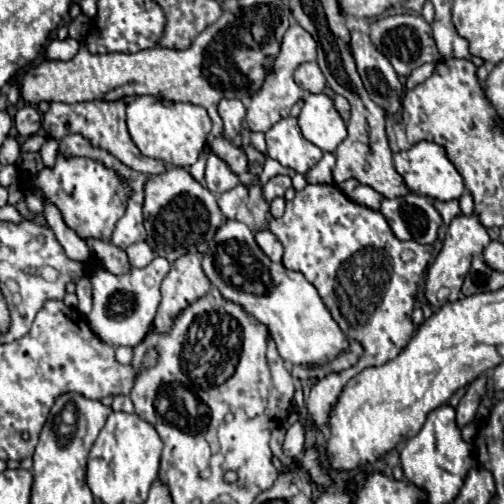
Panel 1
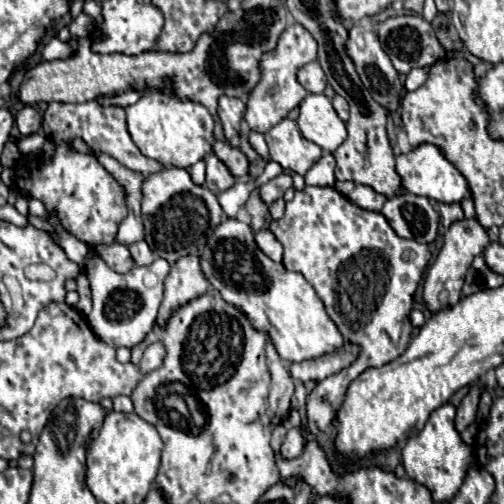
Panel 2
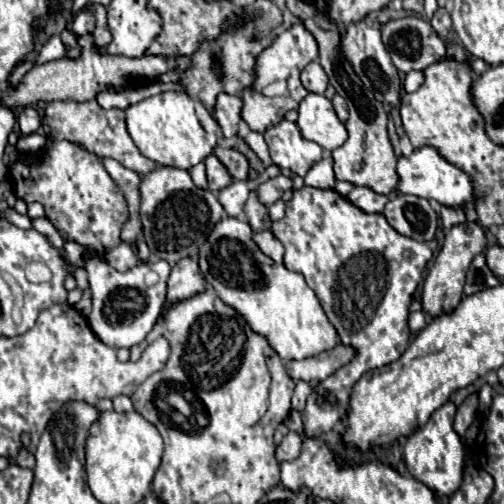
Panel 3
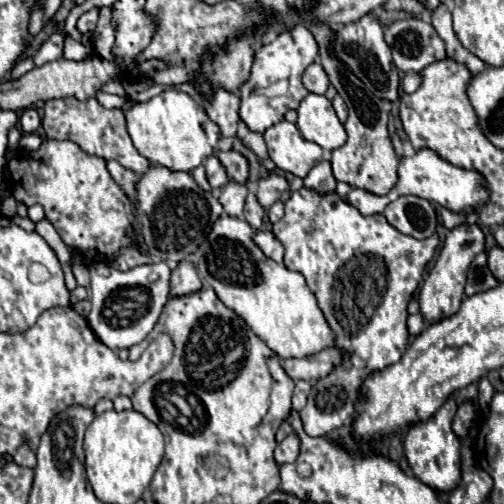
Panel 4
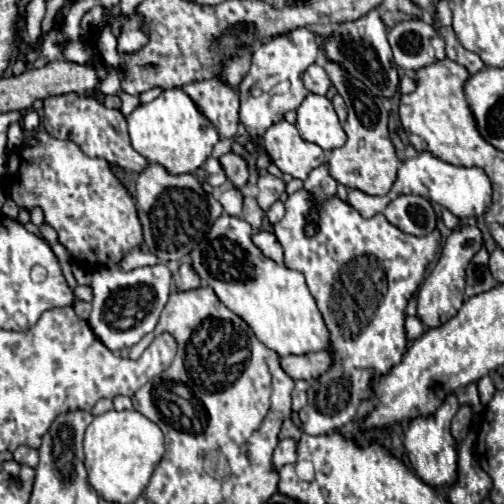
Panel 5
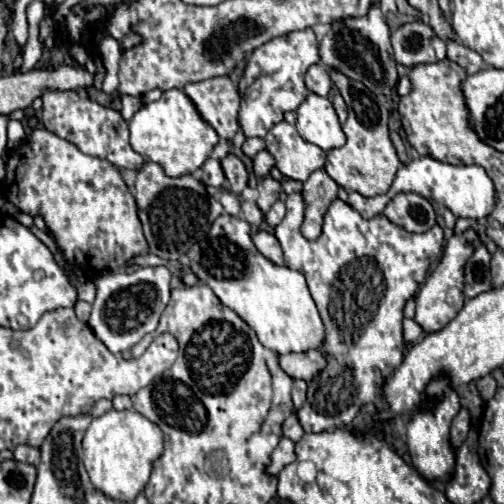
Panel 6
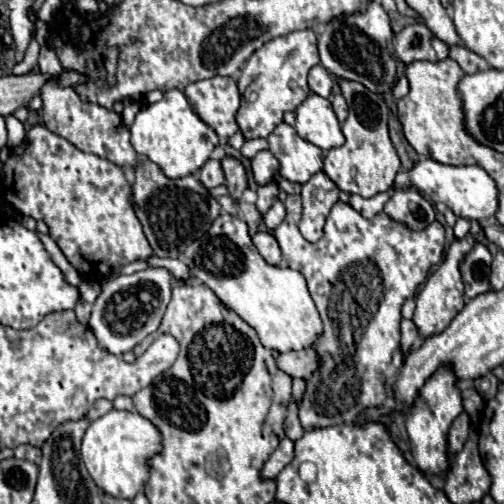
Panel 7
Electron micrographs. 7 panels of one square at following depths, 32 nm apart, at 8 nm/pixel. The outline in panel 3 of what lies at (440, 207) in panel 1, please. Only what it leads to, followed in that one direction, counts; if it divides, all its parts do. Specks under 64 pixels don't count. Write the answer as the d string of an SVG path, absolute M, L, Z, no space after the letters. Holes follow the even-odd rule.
M442 206L442 216L444 216L444 228L450 228L454 224L462 224L466 220L462 208L448 208Z

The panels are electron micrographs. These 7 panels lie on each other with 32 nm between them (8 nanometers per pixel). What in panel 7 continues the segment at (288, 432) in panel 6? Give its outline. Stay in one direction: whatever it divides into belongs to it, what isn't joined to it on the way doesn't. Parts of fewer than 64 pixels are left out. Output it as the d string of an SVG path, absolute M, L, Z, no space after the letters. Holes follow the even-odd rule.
M294 400L288 406L288 418L284 420L284 432L286 432L286 436L290 440L298 440L302 436L302 432L304 432L304 428L300 426L300 420L298 420L298 408L296 408Z

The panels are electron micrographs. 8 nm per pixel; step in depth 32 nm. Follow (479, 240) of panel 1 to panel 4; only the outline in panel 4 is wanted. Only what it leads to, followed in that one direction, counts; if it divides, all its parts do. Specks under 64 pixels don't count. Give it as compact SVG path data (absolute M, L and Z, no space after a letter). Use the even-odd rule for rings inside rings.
M460 224L448 232L444 246L436 258L436 264L428 272L428 278L424 280L424 286L420 290L420 312L424 314L426 322L448 318L460 308L460 302L464 298L466 270L474 256L480 252L484 252L484 234L478 224Z

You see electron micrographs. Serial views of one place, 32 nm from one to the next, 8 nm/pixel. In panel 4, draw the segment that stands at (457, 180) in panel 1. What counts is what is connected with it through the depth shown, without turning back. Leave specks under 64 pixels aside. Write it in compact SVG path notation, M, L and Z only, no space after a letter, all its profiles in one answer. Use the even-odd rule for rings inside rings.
M422 148L410 158L400 158L398 182L388 196L390 200L396 200L402 194L414 194L426 200L434 200L440 206L462 214L468 214L470 210L478 210L488 200L488 188L478 172L468 172L464 168L448 164L430 148Z

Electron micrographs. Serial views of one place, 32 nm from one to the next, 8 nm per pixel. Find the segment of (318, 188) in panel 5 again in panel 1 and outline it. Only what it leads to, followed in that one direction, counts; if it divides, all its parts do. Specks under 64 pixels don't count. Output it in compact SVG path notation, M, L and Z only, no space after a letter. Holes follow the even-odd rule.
M324 152L322 160L306 174L306 180L310 184L332 184L332 168L334 168L336 158L332 156L332 152Z

